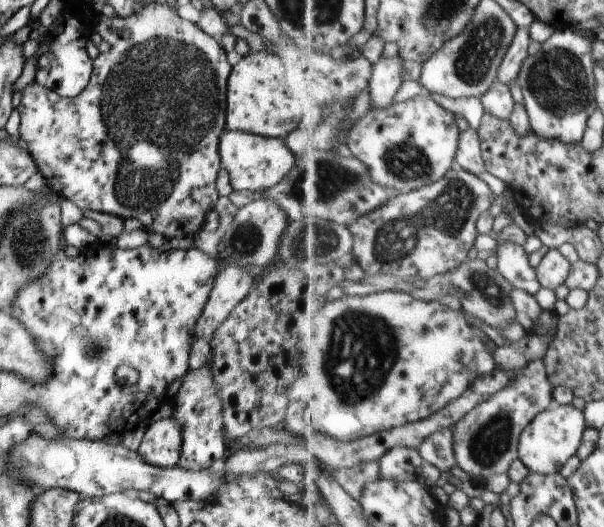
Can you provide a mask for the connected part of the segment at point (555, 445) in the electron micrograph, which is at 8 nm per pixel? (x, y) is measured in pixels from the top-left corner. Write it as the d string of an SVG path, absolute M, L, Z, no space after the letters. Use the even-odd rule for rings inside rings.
M553 401L553 404L533 419L521 433L518 458L525 463L530 472L545 476L557 474L571 456L578 454L586 428L584 411L575 408L573 404L565 406Z

